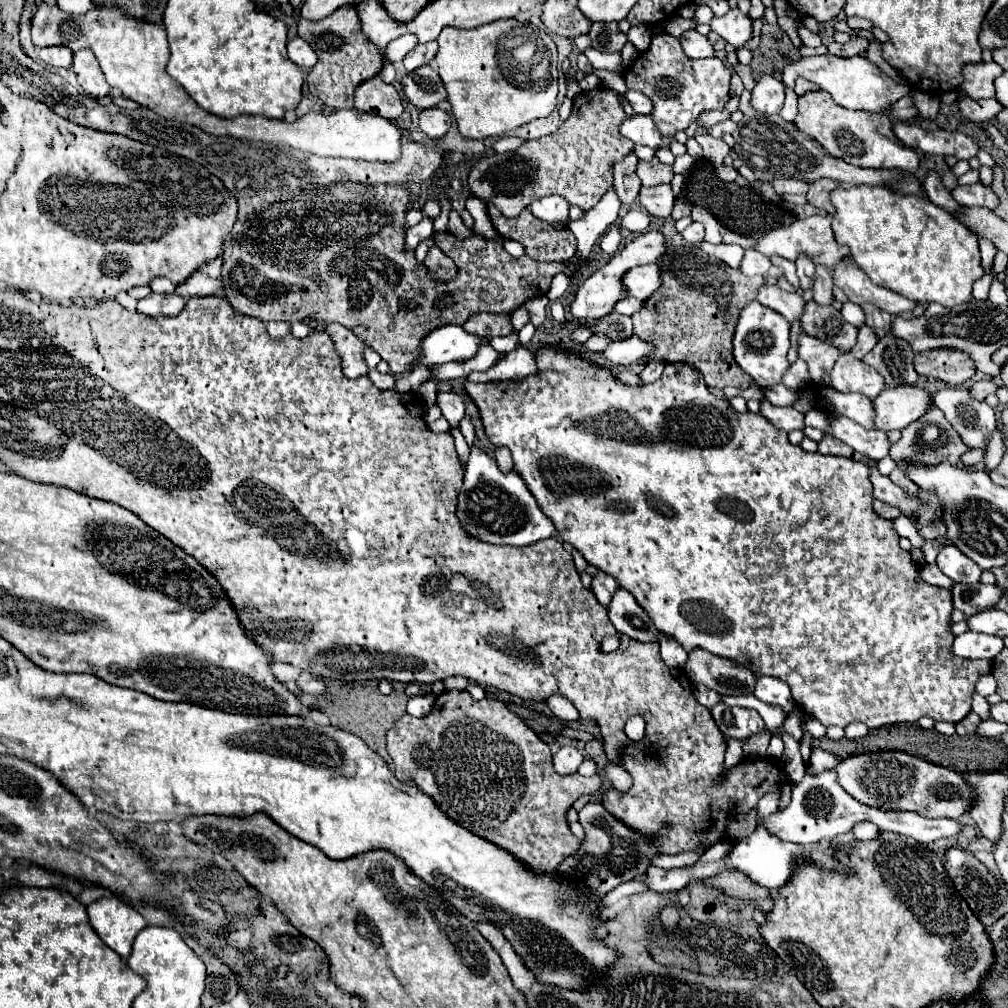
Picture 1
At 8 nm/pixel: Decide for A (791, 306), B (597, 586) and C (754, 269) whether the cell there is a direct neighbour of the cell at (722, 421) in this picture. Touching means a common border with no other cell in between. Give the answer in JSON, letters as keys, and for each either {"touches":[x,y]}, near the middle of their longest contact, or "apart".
{"A":"apart","B":{"touches":[610,575]},"C":"apart"}

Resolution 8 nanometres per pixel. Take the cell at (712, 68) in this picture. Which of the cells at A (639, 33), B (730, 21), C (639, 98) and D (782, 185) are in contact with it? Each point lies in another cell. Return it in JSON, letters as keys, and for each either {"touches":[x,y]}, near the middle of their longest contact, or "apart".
{"A":{"touches":[648,46]},"B":"apart","C":{"touches":[647,98]},"D":"apart"}

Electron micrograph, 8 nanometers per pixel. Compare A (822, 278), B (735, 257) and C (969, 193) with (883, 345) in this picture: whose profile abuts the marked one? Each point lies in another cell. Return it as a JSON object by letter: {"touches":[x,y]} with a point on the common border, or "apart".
{"A":"apart","B":"apart","C":"apart"}

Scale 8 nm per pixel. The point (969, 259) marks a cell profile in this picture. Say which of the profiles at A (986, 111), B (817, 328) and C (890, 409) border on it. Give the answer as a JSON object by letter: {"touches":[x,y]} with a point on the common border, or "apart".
{"A":"apart","B":"apart","C":"apart"}

